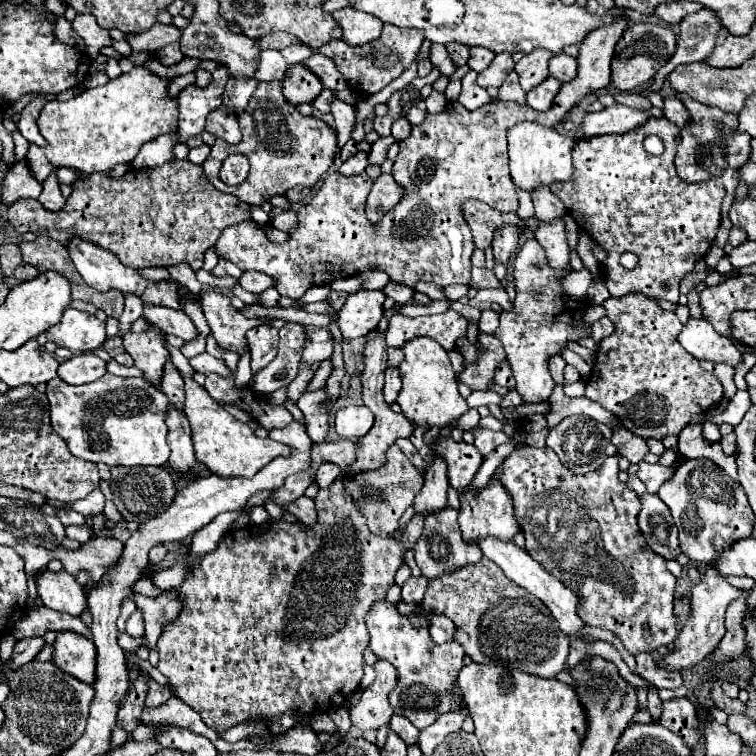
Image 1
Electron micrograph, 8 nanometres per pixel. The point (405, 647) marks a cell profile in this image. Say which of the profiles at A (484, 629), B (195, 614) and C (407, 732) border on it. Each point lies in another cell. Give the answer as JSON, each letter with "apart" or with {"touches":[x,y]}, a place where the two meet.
{"A":{"touches":[460,645]},"B":{"touches":[366,617]},"C":{"touches":[409,720]}}

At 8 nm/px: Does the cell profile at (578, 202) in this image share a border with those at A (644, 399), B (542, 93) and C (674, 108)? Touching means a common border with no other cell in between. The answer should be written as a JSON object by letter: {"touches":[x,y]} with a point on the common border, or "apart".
{"A":{"touches":[635,293]},"B":"apart","C":{"touches":[671,121]}}

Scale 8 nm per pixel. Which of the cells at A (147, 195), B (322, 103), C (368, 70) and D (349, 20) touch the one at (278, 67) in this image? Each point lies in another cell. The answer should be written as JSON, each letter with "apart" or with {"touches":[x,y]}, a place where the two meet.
{"A":"apart","B":"apart","C":"apart","D":"apart"}

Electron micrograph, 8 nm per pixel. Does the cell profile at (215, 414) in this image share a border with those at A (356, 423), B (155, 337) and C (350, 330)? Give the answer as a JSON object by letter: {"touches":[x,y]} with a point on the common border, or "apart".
{"A":"apart","B":{"touches":[166,348]},"C":"apart"}

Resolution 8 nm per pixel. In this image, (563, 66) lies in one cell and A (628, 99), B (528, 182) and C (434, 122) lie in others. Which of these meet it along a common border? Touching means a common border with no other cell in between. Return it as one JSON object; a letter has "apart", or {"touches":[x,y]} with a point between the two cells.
{"A":"apart","B":"apart","C":{"touches":[575,75]}}

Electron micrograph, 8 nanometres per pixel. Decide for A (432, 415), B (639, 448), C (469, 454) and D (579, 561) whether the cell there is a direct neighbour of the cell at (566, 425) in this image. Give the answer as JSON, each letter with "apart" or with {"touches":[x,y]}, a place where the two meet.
{"A":"apart","B":{"touches":[612,442]},"C":"apart","D":{"touches":[571,470]}}

